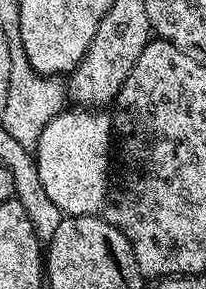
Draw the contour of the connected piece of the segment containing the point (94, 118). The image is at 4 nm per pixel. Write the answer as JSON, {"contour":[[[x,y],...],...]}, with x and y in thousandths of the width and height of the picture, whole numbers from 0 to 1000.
{"contour":[[[466,374],[316,377],[248,422],[204,491],[209,630],[252,675],[252,689],[316,744],[466,747],[524,699],[524,599],[544,588],[544,408],[524,388]]]}

